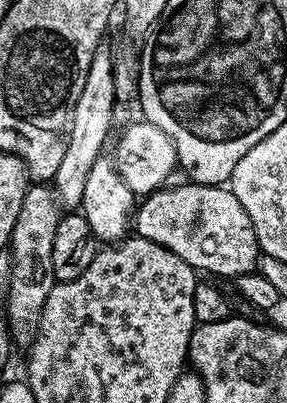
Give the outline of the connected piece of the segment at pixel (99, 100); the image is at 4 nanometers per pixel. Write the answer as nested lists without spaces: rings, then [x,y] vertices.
[[[100,45],[93,53],[93,61],[89,65],[89,77],[85,77],[85,89],[81,89],[81,97],[77,97],[77,109],[73,109],[73,121],[67,134],[65,157],[61,157],[61,166],[53,180],[53,190],[63,209],[75,209],[85,197],[85,181],[93,170],[93,161],[103,154],[103,146],[107,143],[107,134],[111,131],[111,121],[115,117],[115,82],[113,69],[116,56],[111,55],[107,45]]]

